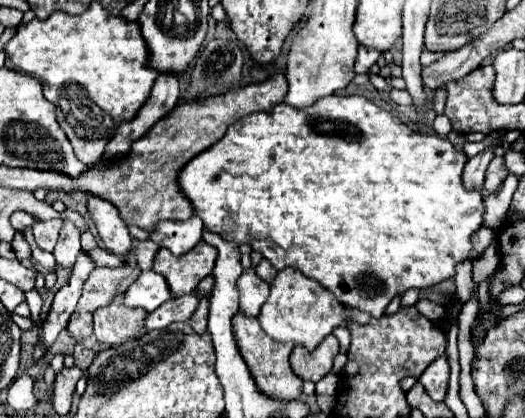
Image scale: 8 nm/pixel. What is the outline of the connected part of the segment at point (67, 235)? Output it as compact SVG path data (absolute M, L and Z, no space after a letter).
M65 219L63 227L59 231L59 241L57 241L55 251L53 251L59 265L73 267L73 263L75 263L79 251L81 251L79 237L81 237L81 231L69 219Z

